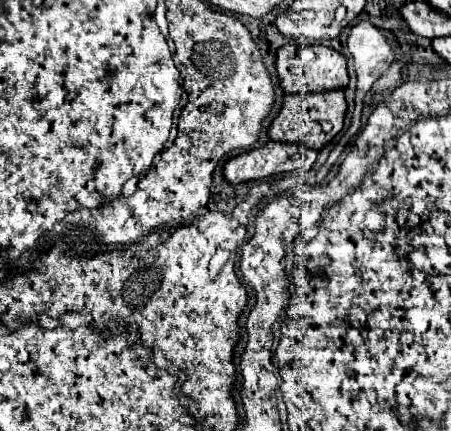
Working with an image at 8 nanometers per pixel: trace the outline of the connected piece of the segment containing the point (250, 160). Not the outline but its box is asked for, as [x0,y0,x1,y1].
[224,141,316,183]

